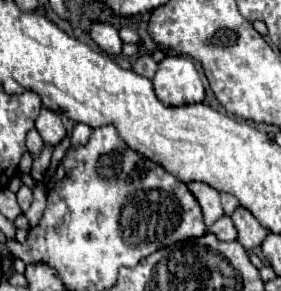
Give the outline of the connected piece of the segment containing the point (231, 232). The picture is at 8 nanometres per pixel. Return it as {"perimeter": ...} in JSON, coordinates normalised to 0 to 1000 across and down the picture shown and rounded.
{"perimeter":[[[794,742],[786,756],[772,756],[744,784],[744,797],[765,797],[779,825],[843,825],[843,784],[815,742]]]}

